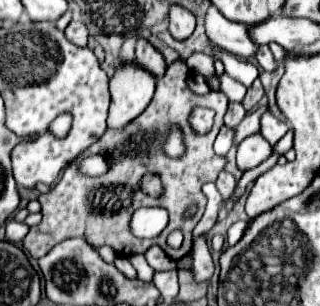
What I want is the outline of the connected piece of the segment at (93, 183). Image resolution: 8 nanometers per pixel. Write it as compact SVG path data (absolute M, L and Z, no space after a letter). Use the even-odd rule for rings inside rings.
M174 61L172 65L168 65L164 77L158 79L154 99L146 107L146 111L140 117L136 117L134 121L130 121L124 129L108 127L96 143L92 143L90 147L84 149L84 151L110 151L110 171L106 175L86 177L80 173L80 159L74 159L66 167L62 179L56 185L52 185L48 193L38 197L38 201L42 205L42 221L36 227L30 227L28 235L22 241L24 249L34 259L44 257L56 243L72 239L72 237L84 237L94 249L98 249L102 245L110 245L112 249L116 249L118 255L126 255L126 257L134 255L134 253L146 253L146 249L152 245L160 245L166 251L166 255L172 257L174 261L188 255L188 251L192 247L192 237L190 237L192 229L200 221L204 207L206 207L206 197L202 195L200 187L204 183L216 181L218 173L226 165L226 157L218 157L212 149L212 143L224 123L222 117L228 107L228 97L220 91L212 91L206 97L196 97L188 91L188 87L184 83L186 77L188 77L188 67L184 61ZM204 103L208 109L216 111L214 127L206 135L194 135L194 133L190 133L192 129L188 125L188 115L190 115L192 107L204 105ZM170 123L178 123L182 131L188 131L188 141L184 141L186 153L178 159L172 159L164 153L164 137L166 137ZM122 149L126 149L126 153L122 153ZM146 173L158 173L158 177L162 181L164 193L156 199L152 199L150 195L140 191L140 179ZM130 191L132 191L132 201L130 201ZM124 205L128 205L128 207L138 205L138 209L150 207L150 205L164 207L164 209L168 209L169 213L168 227L156 239L138 239L130 231L132 211ZM182 205L190 205L190 207L202 205L202 209L196 209L194 215L184 217L184 213L188 209L182 209ZM174 229L184 231L184 243L178 249L172 249L166 245L166 237Z

